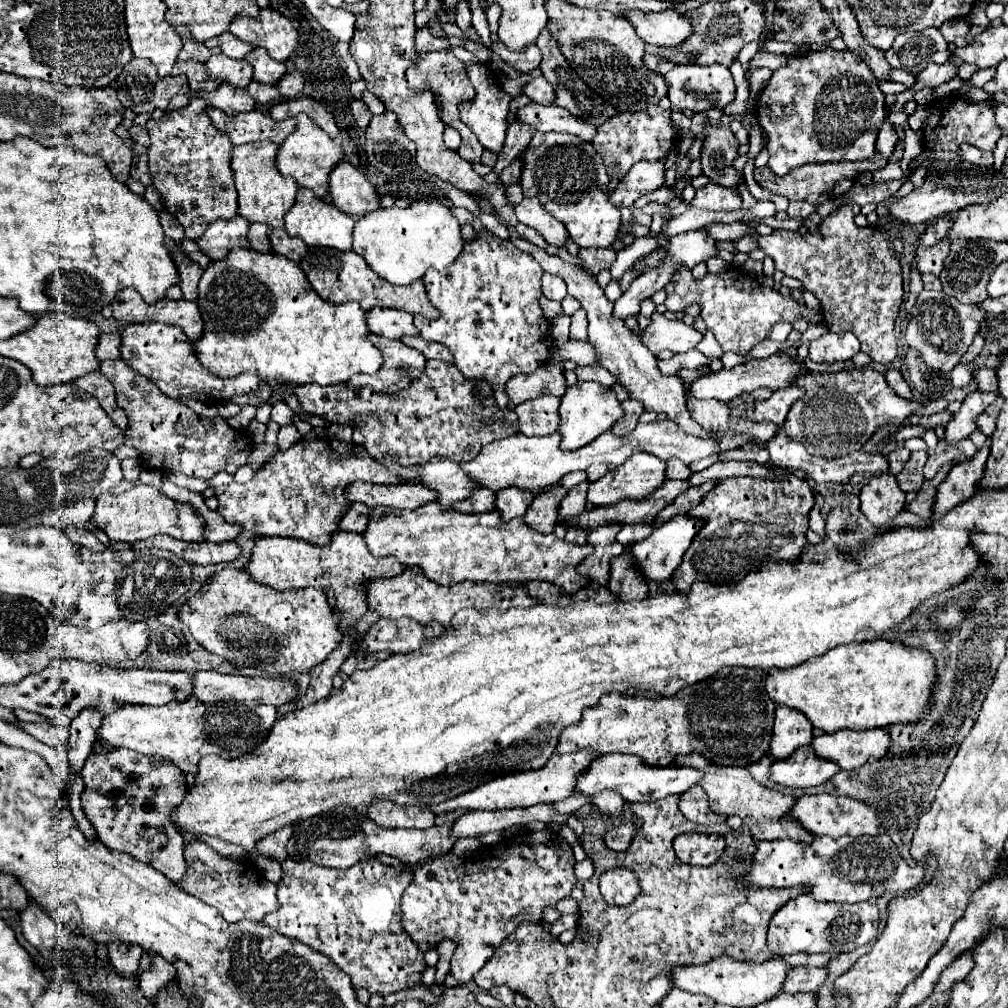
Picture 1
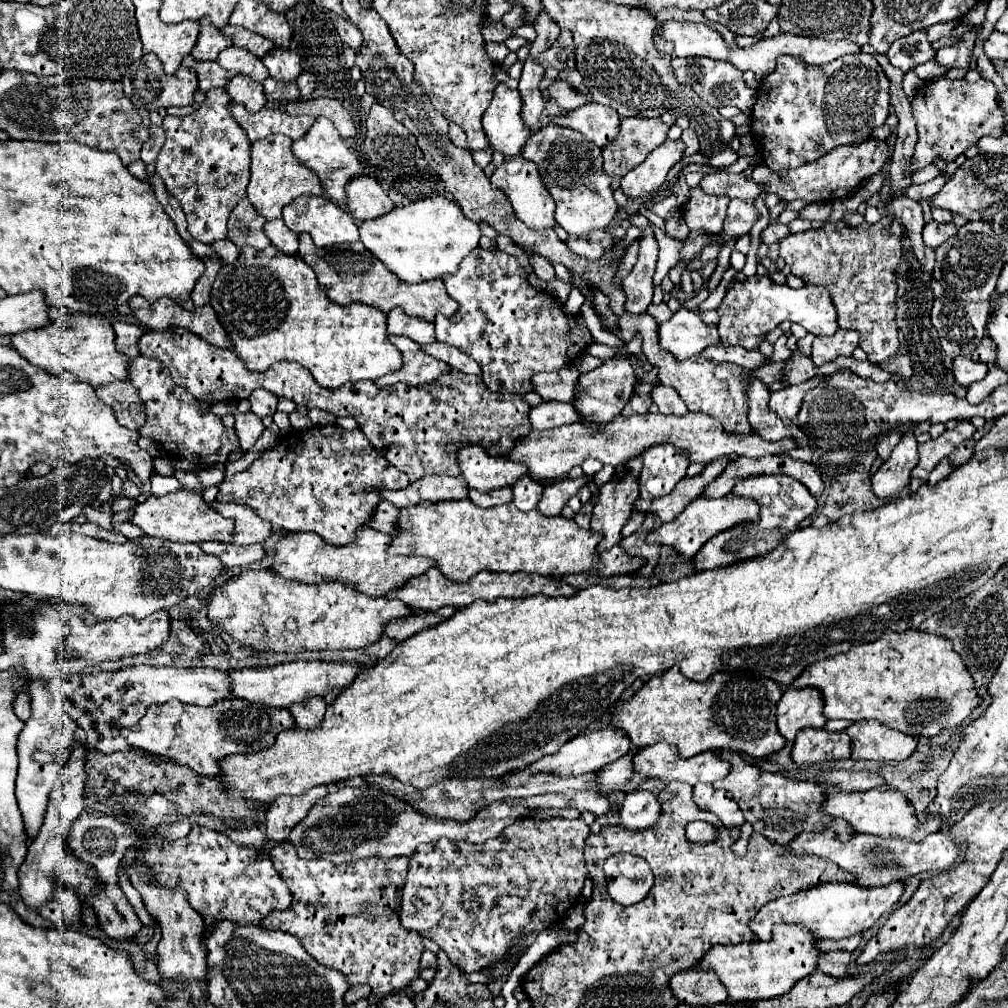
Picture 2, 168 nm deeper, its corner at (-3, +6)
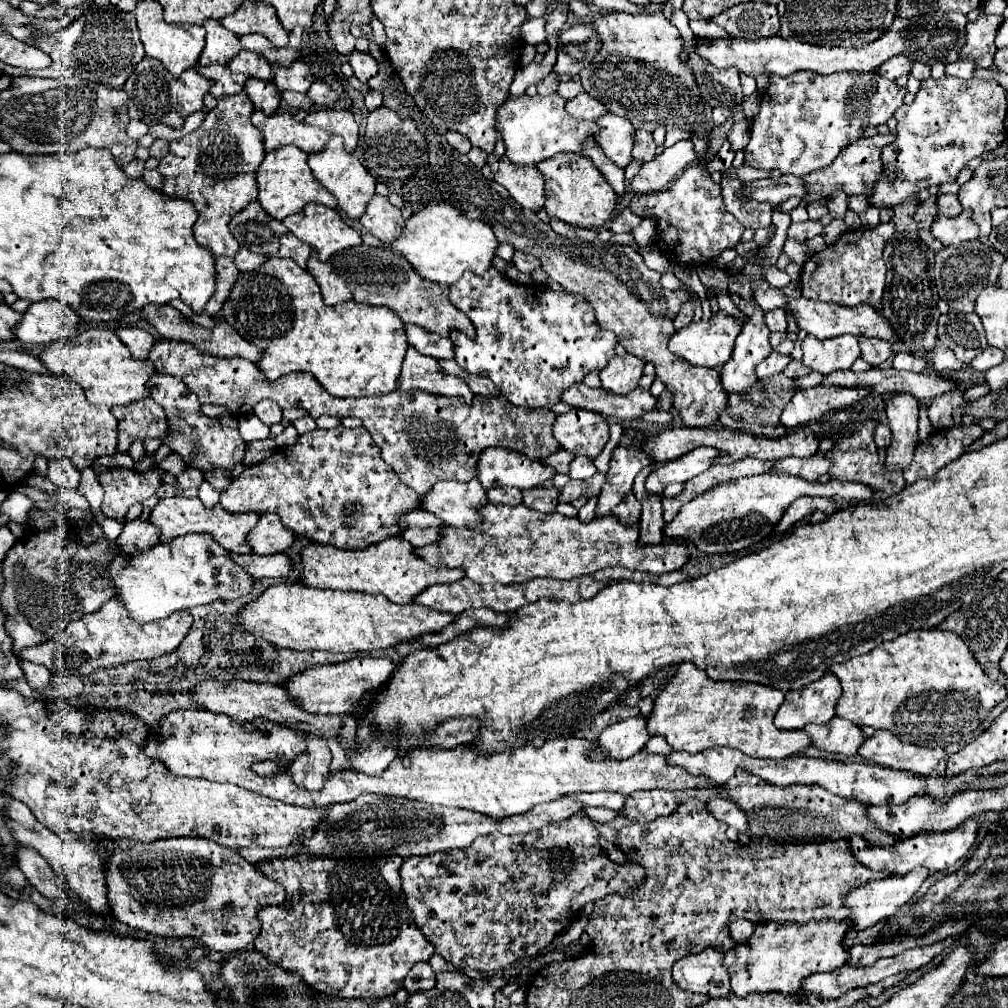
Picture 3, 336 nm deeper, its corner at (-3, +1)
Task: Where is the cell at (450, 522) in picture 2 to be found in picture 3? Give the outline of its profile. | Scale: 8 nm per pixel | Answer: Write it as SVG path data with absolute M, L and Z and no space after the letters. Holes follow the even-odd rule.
M487 504L479 510L485 522L477 528L443 528L441 540L435 544L417 548L415 552L431 566L463 568L467 578L481 586L493 584L523 584L539 576L557 580L571 580L575 576L593 574L611 566L625 566L640 572L673 572L681 570L689 560L689 550L683 544L639 544L639 524L627 526L617 516L595 518L593 522L581 522L579 518L567 518L557 512L539 514L529 508Z

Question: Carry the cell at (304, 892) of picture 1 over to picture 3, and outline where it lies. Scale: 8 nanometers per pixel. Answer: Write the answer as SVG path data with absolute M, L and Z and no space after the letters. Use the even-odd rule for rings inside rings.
M283 856L269 858L257 862L257 870L263 872L269 880L279 882L285 888L287 900L279 906L263 908L259 912L261 932L253 940L253 946L277 962L285 970L299 974L311 988L321 994L337 996L337 998L363 998L363 1000L379 1000L385 996L393 996L403 988L403 980L409 970L417 962L427 962L435 954L435 946L415 928L411 916L405 914L405 902L401 896L399 882L399 866L403 858L379 856L373 862L367 860L343 860L343 858L327 858L327 856Z

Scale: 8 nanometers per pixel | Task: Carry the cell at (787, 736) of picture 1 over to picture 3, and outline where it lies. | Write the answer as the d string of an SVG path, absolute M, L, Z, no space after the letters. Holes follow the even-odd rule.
M827 672L823 680L785 694L783 704L775 714L775 726L783 730L797 730L809 722L825 724L835 716L839 696L841 684L833 672Z

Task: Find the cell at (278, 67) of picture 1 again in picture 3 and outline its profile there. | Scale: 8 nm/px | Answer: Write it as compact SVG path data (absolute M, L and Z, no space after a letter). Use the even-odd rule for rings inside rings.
M303 60L293 62L289 68L273 66L273 70L275 70L275 86L279 90L295 90L305 94L307 88L315 82L311 68Z

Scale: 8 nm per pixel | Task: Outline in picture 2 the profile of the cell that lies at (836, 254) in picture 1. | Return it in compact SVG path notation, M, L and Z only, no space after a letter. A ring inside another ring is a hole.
M839 221L837 225L825 223L821 229L811 229L805 233L791 233L785 239L779 241L779 257L785 259L785 263L793 269L791 273L801 277L805 283L827 287L833 305L837 309L837 323L843 329L857 329L861 333L859 347L869 355L867 359L875 365L893 359L899 353L899 329L895 323L895 279L897 279L897 267L903 261L901 259L901 225L869 225L863 223L859 227L851 227L845 221Z

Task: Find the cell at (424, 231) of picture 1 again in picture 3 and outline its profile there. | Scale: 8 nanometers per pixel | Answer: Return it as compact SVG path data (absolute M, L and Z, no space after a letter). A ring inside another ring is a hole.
M444 202L429 204L425 210L415 212L407 220L403 236L391 244L379 242L369 232L363 234L361 238L366 246L383 246L403 254L407 262L413 264L415 272L421 278L443 286L455 284L465 270L481 276L487 268L491 268L491 260L499 246L489 224L483 224L481 220L469 220L455 206L449 206Z

